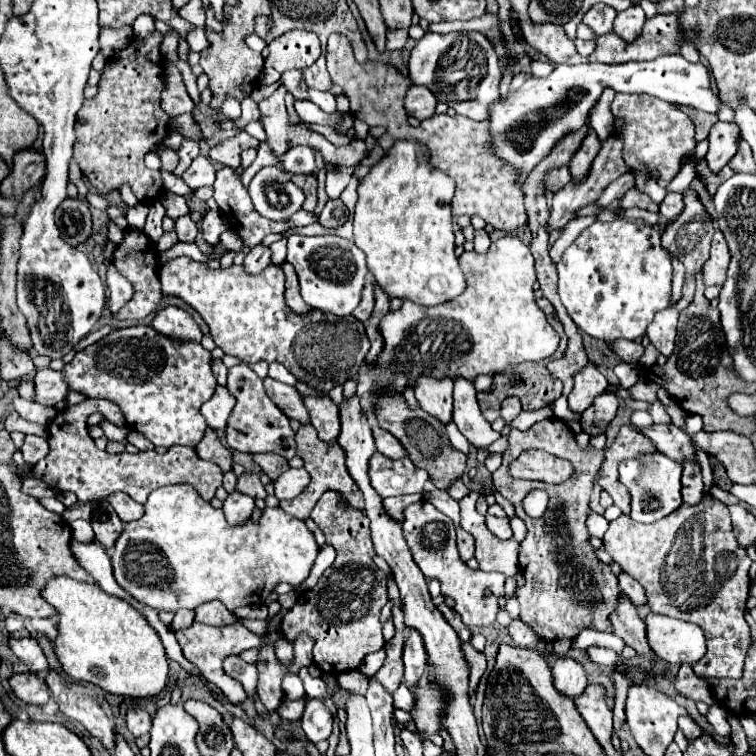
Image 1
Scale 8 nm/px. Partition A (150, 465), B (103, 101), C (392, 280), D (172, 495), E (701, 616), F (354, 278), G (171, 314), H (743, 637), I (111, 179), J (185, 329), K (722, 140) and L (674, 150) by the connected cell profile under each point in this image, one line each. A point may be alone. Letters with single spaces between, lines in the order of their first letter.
A
B I
C
D
E H
F
G J
K
L

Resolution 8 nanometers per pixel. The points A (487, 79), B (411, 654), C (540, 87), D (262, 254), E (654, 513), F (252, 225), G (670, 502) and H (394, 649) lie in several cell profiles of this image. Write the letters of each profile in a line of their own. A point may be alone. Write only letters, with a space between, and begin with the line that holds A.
A
B
C
D
E G
F
H

